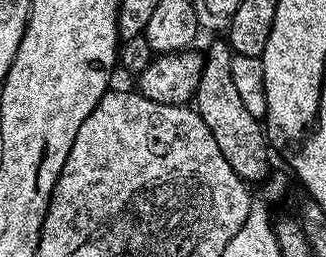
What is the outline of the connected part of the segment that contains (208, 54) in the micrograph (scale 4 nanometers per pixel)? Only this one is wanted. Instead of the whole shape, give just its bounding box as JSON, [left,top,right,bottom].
[193,39,273,182]

